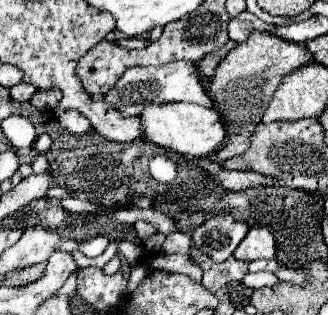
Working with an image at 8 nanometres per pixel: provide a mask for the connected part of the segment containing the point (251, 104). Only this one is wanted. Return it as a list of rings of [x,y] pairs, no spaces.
[[[252,31],[246,43],[240,43],[228,51],[228,55],[218,63],[214,77],[208,81],[208,95],[212,97],[214,107],[218,107],[218,115],[226,127],[226,145],[220,147],[210,159],[222,163],[230,157],[242,155],[242,151],[246,151],[250,145],[254,125],[262,119],[262,113],[268,107],[270,97],[274,95],[282,77],[310,61],[312,55],[302,43],[290,43],[270,33],[258,31]]]

